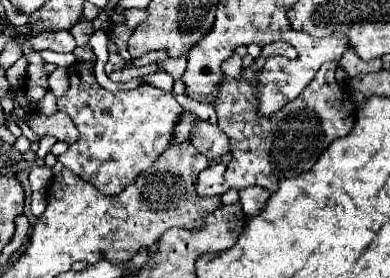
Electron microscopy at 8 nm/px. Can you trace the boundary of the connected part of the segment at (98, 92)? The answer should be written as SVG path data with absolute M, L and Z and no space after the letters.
M77 61L75 65L69 67L69 81L71 87L69 91L57 99L59 111L67 113L71 121L79 127L81 139L71 145L59 161L71 169L75 175L79 175L83 181L95 185L103 195L117 195L125 187L133 185L135 179L147 171L155 159L169 147L169 135L173 133L173 123L177 123L177 115L181 115L181 105L173 99L173 93L155 89L151 85L143 85L135 91L119 91L119 93L109 93L103 91L103 87L95 81L93 75L93 61Z

